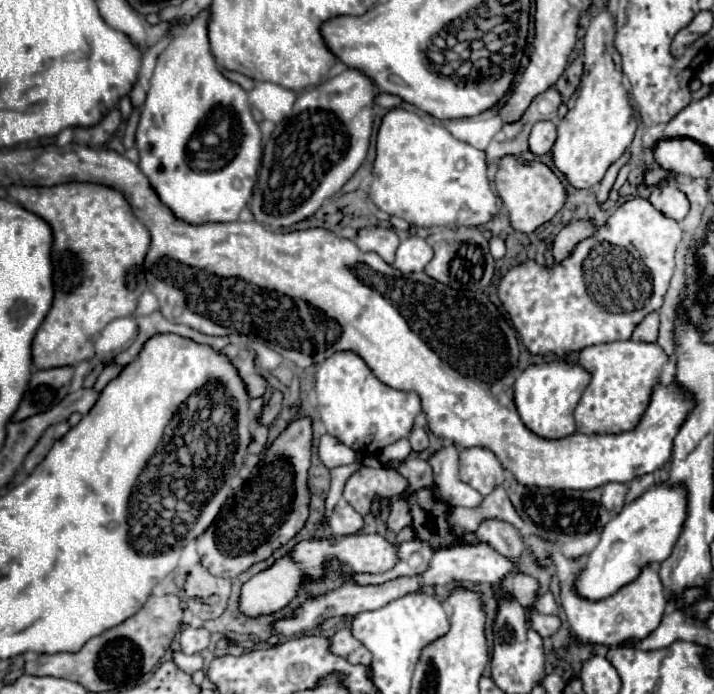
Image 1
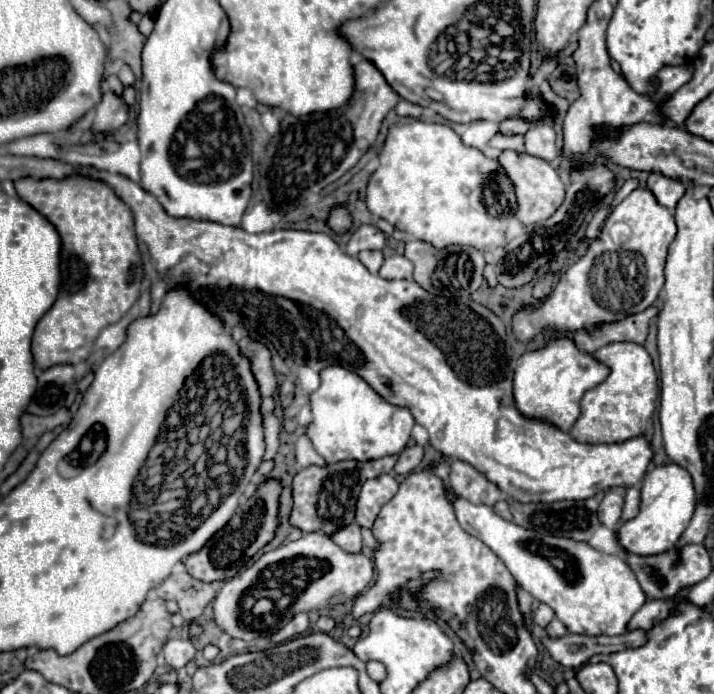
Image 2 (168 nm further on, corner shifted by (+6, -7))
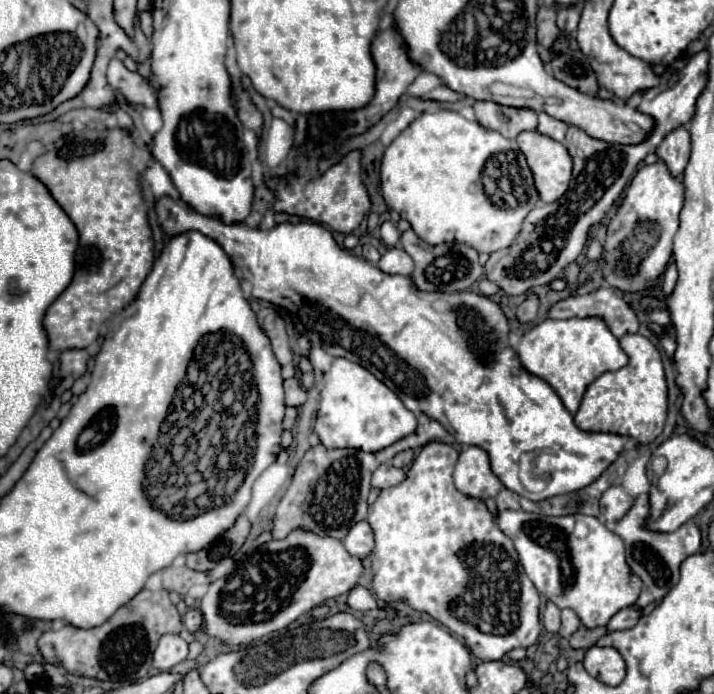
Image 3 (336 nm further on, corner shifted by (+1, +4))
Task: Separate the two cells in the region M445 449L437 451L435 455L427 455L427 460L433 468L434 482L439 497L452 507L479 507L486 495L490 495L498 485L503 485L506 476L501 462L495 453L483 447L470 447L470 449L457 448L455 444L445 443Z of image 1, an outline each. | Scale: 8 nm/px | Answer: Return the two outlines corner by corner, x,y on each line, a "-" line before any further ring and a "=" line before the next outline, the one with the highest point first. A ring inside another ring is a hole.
445,443
445,449
437,451
435,455
427,455
427,460
433,468
434,482
439,497
452,507
479,507
483,502
481,495
471,485
461,481
458,473
460,448
455,444
=
483,447
460,450
458,473
461,481
484,496
490,495
506,480
506,477
503,478
505,470
495,453

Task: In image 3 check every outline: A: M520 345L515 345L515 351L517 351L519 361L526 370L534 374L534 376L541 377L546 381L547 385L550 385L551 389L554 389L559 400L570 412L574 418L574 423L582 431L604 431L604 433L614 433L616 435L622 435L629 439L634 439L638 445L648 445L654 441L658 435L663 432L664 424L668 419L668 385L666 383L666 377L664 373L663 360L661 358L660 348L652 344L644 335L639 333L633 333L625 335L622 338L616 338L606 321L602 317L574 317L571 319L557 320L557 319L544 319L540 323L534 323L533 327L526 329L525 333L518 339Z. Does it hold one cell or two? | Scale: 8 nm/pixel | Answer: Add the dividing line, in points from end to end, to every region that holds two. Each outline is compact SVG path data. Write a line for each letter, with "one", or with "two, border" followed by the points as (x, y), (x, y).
A: two, border (619, 338), (619, 345), (628, 362), (620, 368), (600, 374), (585, 389), (573, 416)

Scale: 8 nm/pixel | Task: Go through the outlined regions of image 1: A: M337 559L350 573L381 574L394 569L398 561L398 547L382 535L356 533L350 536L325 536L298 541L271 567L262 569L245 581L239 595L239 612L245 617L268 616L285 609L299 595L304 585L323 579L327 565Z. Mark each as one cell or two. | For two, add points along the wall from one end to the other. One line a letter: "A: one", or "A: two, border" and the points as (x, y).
A: one

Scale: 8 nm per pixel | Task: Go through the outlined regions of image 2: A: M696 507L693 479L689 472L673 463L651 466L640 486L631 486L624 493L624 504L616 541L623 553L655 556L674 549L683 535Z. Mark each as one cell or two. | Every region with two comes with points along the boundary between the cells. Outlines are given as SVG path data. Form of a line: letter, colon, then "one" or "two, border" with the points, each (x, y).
A: two, border (639, 486), (638, 511), (632, 517), (620, 523)

